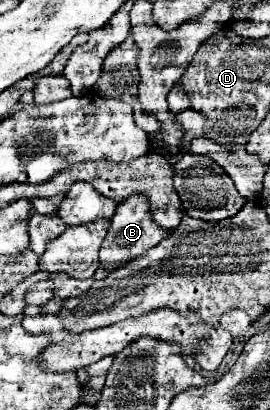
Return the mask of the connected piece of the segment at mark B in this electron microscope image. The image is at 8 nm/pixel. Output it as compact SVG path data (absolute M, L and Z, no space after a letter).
M132 194L124 202L118 204L116 214L112 218L112 224L108 228L108 234L100 246L100 264L102 266L122 266L128 264L132 258L142 256L146 250L156 246L162 238L166 238L168 232L162 230L152 222L152 216L148 212L148 200L142 194Z

